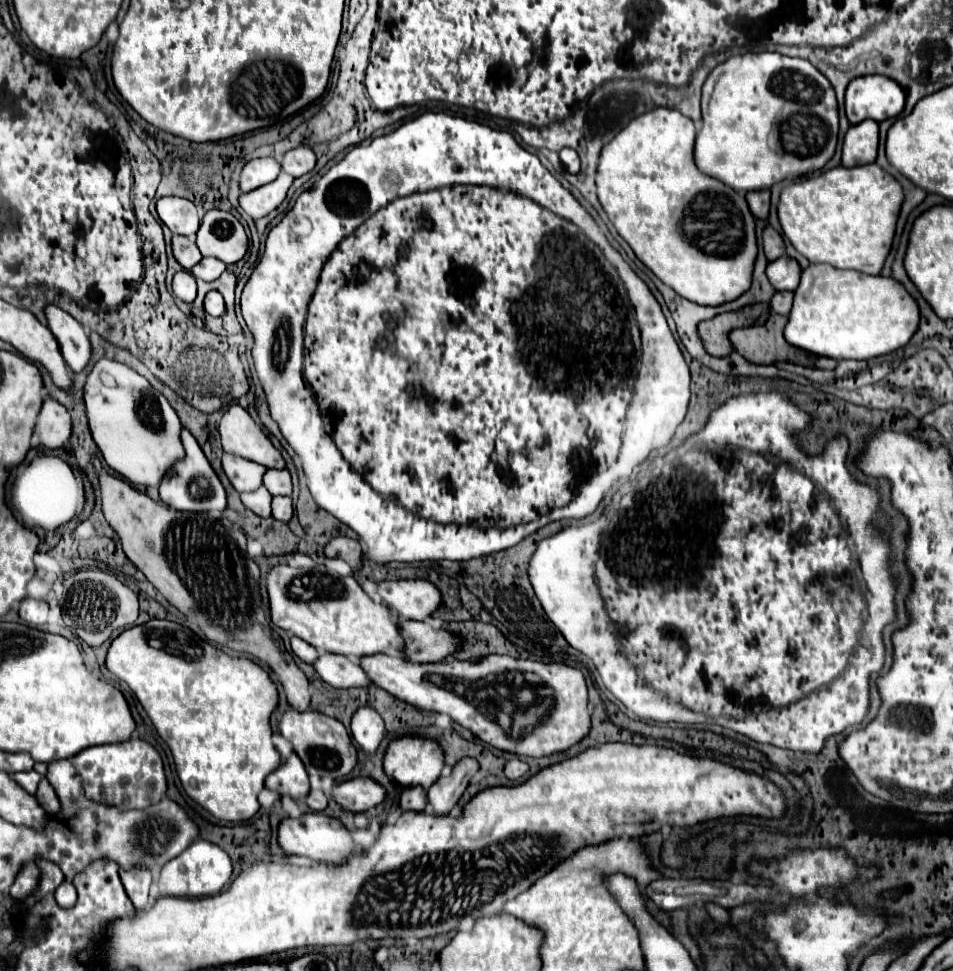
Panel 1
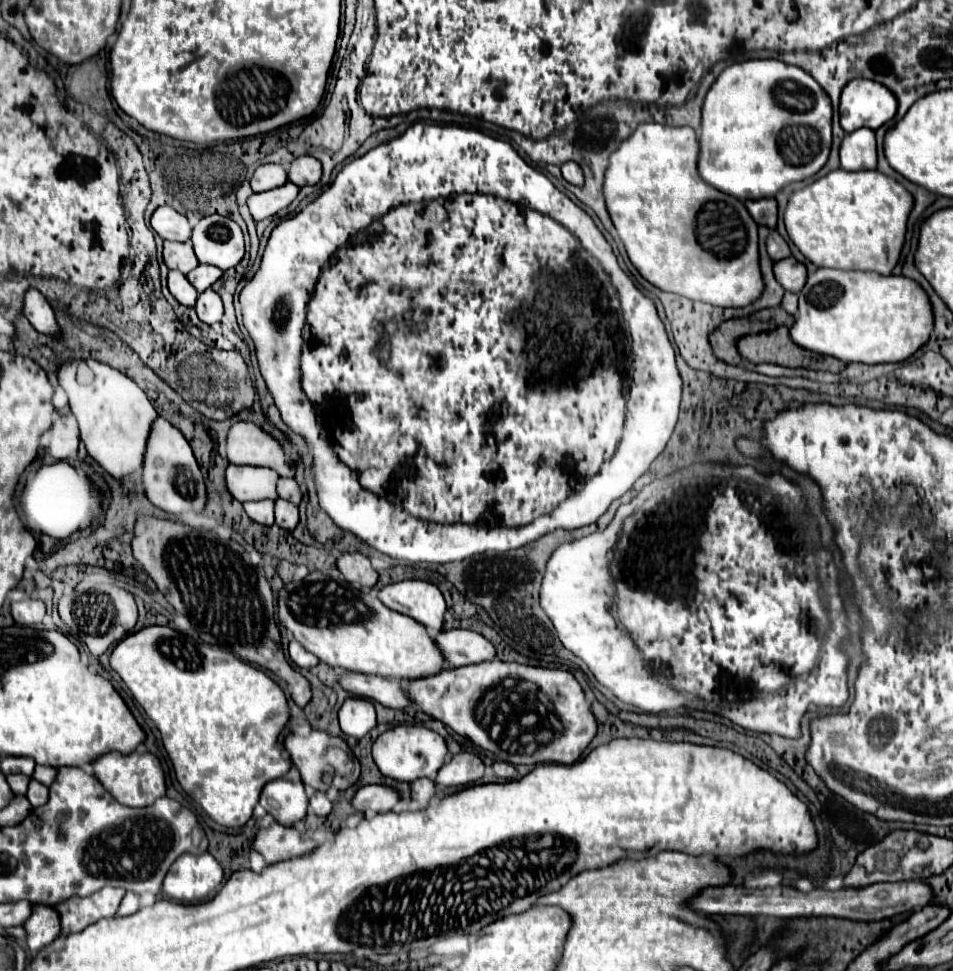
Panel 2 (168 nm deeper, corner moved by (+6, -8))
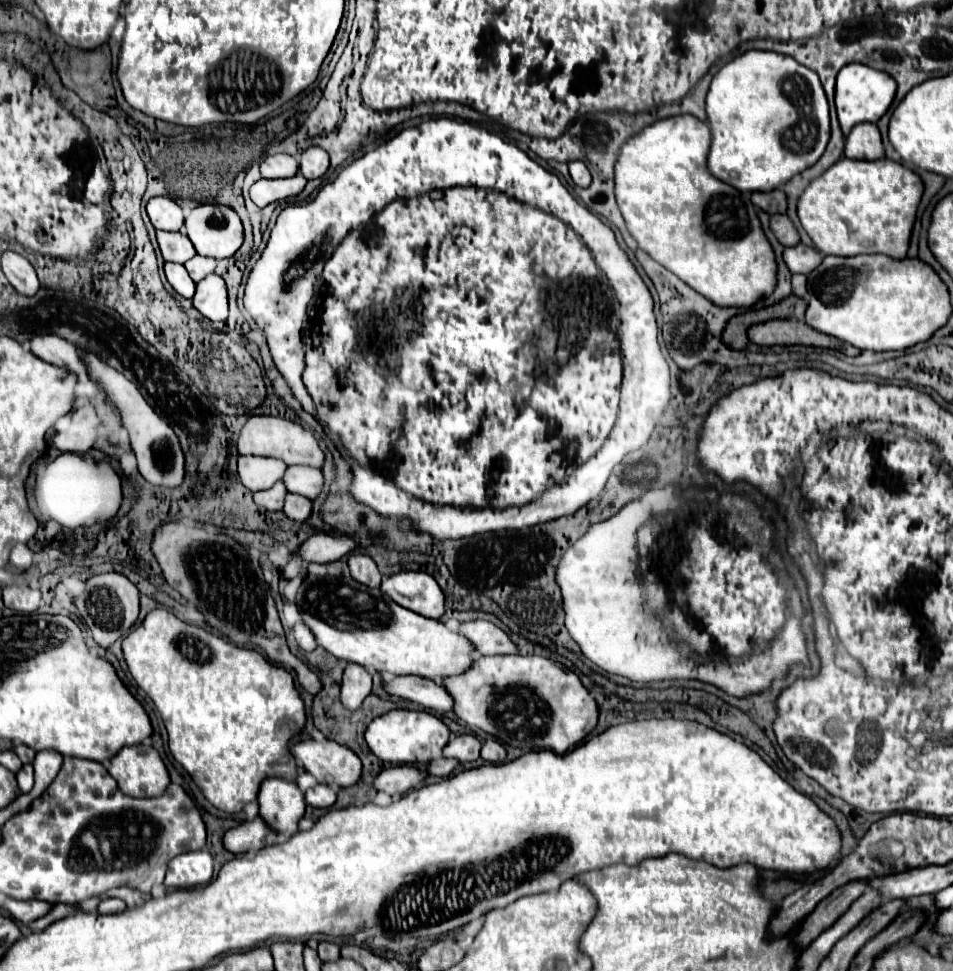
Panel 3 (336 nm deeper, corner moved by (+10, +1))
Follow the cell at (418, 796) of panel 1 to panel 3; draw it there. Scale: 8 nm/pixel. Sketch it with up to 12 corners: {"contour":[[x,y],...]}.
{"contour":[[434,758],[428,764],[432,776],[450,776],[456,758]]}

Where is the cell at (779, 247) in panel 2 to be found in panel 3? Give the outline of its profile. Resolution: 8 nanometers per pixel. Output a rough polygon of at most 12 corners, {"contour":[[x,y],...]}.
{"contour":[[774,214],[770,228],[784,246],[800,242],[786,214]]}

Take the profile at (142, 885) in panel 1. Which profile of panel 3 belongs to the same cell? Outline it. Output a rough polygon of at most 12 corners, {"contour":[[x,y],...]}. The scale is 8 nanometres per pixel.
{"contour":[[120,898],[102,900],[98,914],[118,914],[126,910]]}

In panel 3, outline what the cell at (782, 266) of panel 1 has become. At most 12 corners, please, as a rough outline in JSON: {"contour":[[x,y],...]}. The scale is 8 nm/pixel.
{"contour":[[806,244],[784,250],[792,274],[810,274],[822,262]]}

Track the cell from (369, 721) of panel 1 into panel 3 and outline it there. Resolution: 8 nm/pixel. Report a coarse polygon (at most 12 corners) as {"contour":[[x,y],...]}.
{"contour":[[350,662],[344,668],[342,704],[356,710],[372,690],[372,674]]}

